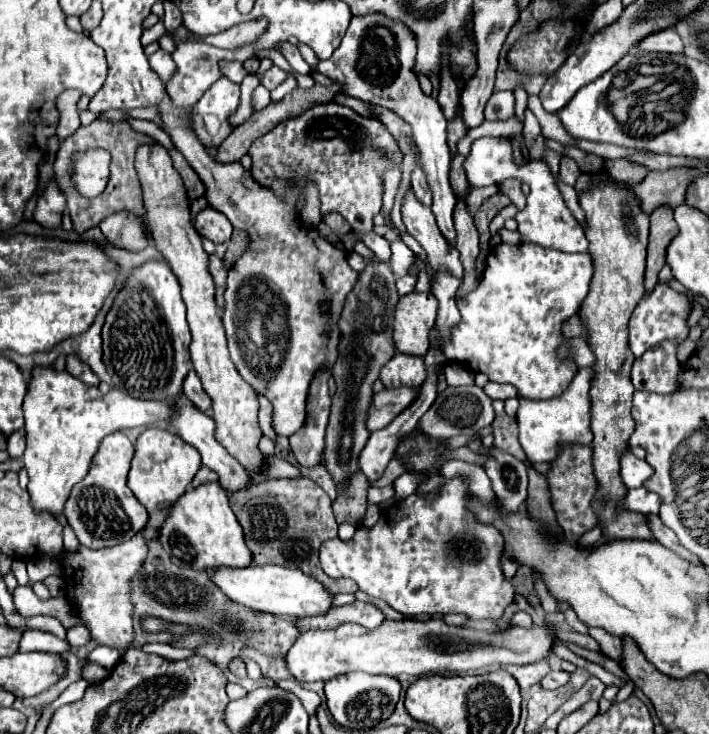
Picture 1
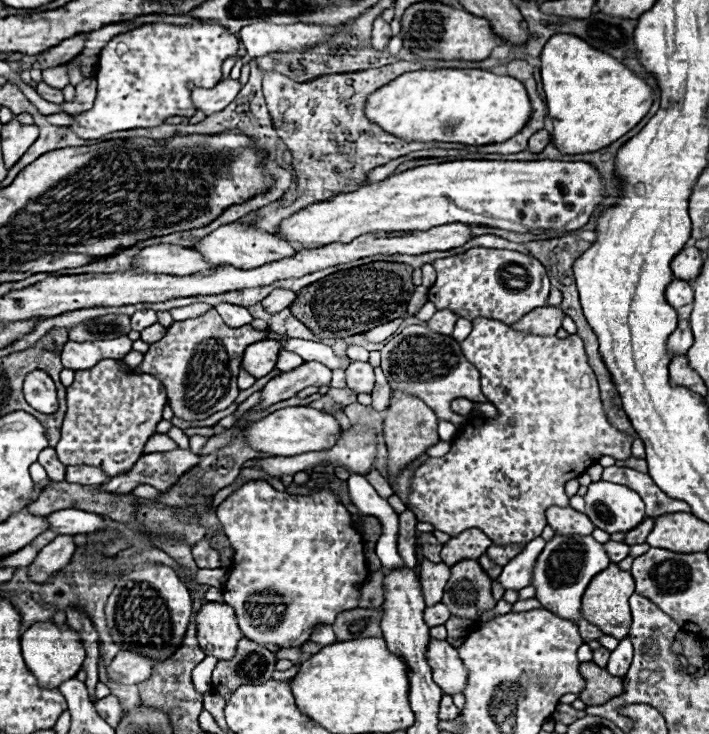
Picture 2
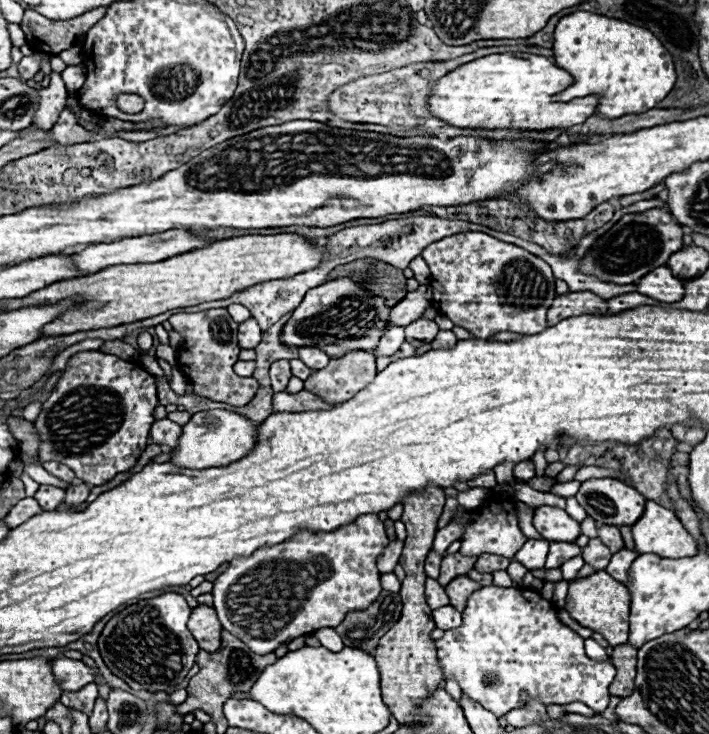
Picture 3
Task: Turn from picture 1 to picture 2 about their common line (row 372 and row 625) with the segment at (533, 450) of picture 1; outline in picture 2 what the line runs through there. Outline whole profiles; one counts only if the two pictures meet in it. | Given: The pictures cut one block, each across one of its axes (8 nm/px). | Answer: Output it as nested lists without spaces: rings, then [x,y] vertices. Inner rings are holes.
[[[556,534],[546,544],[546,548],[540,552],[540,556],[536,558],[536,564],[532,568],[530,586],[534,586],[534,590],[536,590],[534,598],[538,602],[542,602],[542,606],[546,610],[552,610],[560,618],[574,620],[576,626],[580,628],[580,636],[584,638],[584,642],[600,640],[602,632],[582,618],[582,614],[580,614],[582,594],[584,594],[586,586],[590,584],[590,580],[596,574],[600,574],[602,570],[606,570],[608,564],[610,564],[610,558],[608,558],[604,546],[600,542],[596,542],[592,536],[578,536],[578,534],[560,536],[560,534]]]

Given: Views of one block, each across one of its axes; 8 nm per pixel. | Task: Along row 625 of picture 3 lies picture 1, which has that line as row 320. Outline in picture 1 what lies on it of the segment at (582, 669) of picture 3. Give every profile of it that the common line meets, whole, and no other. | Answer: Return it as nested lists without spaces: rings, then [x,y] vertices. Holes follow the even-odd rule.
[[[532,242],[494,246],[492,254],[488,254],[486,270],[482,272],[478,288],[458,300],[462,320],[452,332],[452,340],[444,344],[444,354],[448,354],[448,360],[466,362],[474,372],[488,374],[492,382],[514,384],[520,398],[546,400],[558,396],[576,374],[576,366],[572,366],[572,362],[560,362],[556,356],[556,348],[564,342],[560,328],[566,318],[578,312],[580,302],[588,294],[590,278],[592,258],[588,252],[566,254]]]

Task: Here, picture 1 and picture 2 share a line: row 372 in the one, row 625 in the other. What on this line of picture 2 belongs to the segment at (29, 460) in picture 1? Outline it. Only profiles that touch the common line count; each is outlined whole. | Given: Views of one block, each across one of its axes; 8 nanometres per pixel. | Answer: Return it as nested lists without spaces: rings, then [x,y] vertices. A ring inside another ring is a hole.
[[[52,620],[32,624],[22,634],[20,644],[24,660],[42,688],[58,688],[62,682],[74,678],[86,658],[84,648],[80,646],[80,634],[76,634],[76,630],[70,630],[68,624],[54,624]]]

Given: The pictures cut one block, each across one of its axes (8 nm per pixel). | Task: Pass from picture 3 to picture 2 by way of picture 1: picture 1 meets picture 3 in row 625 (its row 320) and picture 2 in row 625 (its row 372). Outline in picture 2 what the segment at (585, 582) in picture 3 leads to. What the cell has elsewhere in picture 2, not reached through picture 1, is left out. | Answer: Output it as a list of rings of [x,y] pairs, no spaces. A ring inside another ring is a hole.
[[[610,564],[606,570],[602,570],[600,574],[596,574],[592,578],[592,582],[588,584],[584,596],[582,596],[582,616],[598,626],[604,634],[614,636],[614,638],[626,638],[630,632],[630,606],[628,606],[628,598],[634,594],[634,582],[632,582],[632,574],[628,574],[626,570],[620,570],[618,564]]]

